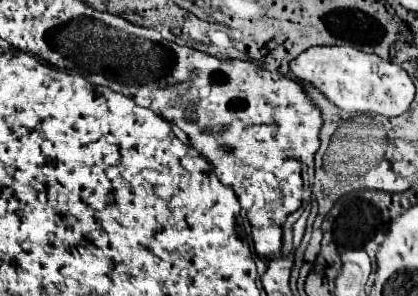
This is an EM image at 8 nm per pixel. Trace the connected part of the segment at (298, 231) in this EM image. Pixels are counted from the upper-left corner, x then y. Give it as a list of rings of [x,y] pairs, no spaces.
[[[308,215],[299,218],[299,220],[297,220],[297,222],[293,225],[291,229],[291,233],[293,233],[293,247],[299,247],[301,239],[303,239],[307,217]]]

